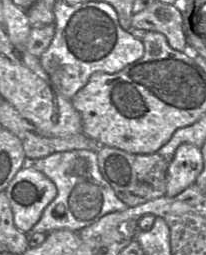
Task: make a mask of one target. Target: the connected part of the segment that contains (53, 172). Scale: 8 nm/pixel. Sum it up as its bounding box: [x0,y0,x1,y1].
[26,150,128,234]

